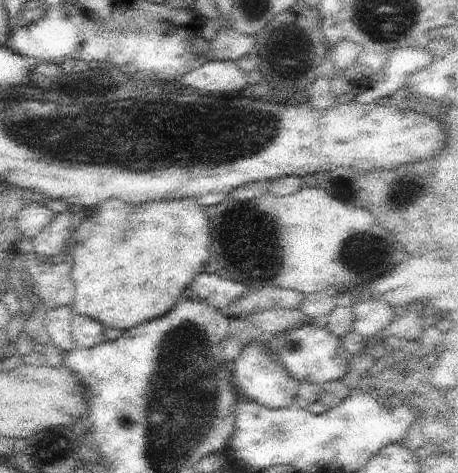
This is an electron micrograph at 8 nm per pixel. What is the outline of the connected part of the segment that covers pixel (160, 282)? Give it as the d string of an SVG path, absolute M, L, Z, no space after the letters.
M110 198L100 203L100 206L88 210L86 216L81 220L79 227L74 232L71 242L72 247L72 280L75 284L75 301L72 309L75 313L89 316L98 322L102 322L105 327L120 328L128 330L151 320L162 318L164 314L172 310L172 307L183 296L192 281L204 273L206 262L212 258L213 236L210 228L210 220L206 216L206 207L202 206L196 198L176 199L176 200L158 200L158 202L146 202L146 204L133 205L122 202L121 200Z

